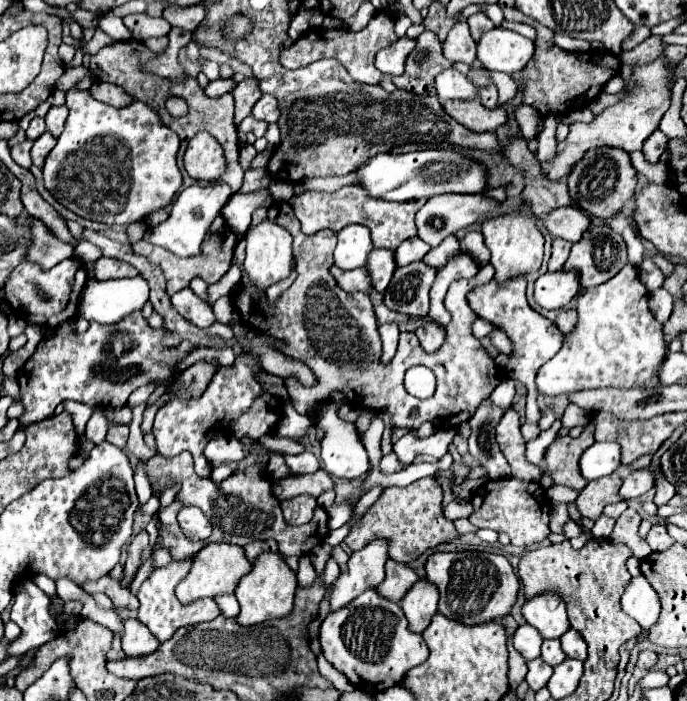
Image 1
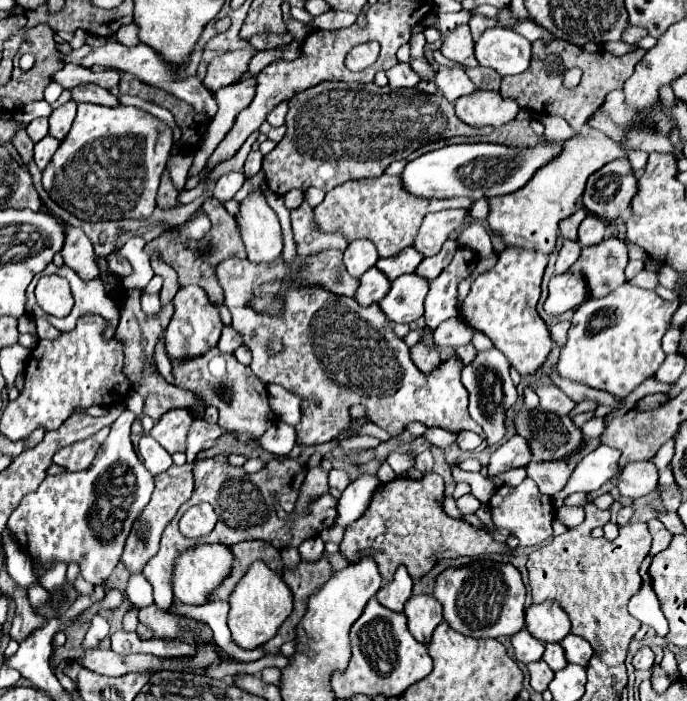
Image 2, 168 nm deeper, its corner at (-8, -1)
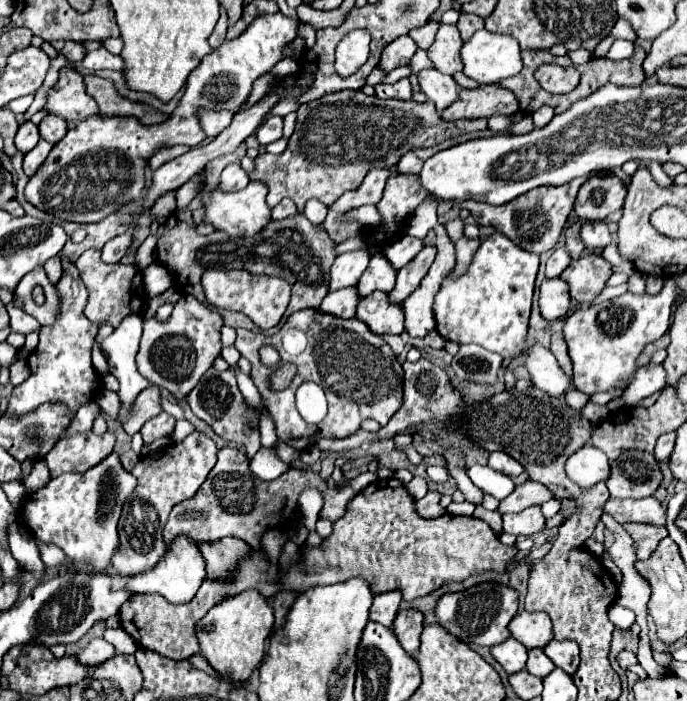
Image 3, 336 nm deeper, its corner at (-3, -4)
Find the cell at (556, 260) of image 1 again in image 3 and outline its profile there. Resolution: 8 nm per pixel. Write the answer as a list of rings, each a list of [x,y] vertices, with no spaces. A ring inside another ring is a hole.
[[[559,248],[559,250],[555,250],[555,252],[549,256],[545,276],[547,276],[547,278],[557,278],[569,264],[571,264],[571,258],[569,258],[567,250],[565,250],[565,248]]]

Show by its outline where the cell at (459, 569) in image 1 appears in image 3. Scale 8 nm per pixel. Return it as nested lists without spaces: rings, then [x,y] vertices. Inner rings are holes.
[[[485,582],[477,584],[465,592],[457,594],[445,594],[437,602],[437,618],[453,636],[457,636],[463,642],[473,642],[479,646],[495,646],[509,638],[507,624],[517,614],[517,592],[509,586]]]

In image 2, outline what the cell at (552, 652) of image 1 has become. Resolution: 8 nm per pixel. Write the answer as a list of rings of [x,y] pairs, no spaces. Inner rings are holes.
[[[546,643],[544,647],[546,647],[546,651],[544,651],[542,659],[550,665],[552,671],[558,671],[558,669],[562,669],[562,667],[568,665],[566,655],[564,655],[564,649],[562,649],[560,643]]]

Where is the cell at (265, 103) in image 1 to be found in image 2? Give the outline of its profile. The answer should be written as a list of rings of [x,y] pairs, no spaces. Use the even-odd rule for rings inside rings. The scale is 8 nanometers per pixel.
[[[278,103],[270,113],[268,113],[268,117],[266,117],[266,121],[270,123],[270,125],[274,125],[274,127],[278,127],[278,125],[284,125],[284,117],[286,117],[286,111],[288,111],[288,105],[286,103]]]

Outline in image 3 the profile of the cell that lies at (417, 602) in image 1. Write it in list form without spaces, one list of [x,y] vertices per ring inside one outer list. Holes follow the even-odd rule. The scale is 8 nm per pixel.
[[[401,610],[393,622],[393,632],[401,648],[413,656],[419,650],[419,634],[423,630],[423,616],[419,610]]]

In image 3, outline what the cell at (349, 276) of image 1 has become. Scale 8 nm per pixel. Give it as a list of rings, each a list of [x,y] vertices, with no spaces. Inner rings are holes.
[[[173,212],[167,222],[165,230],[157,242],[155,256],[161,264],[171,266],[175,272],[175,286],[183,294],[191,294],[197,300],[205,302],[201,276],[205,270],[219,268],[219,270],[247,270],[251,274],[265,274],[265,276],[279,276],[291,284],[291,302],[287,306],[285,316],[305,310],[317,308],[321,298],[325,298],[327,284],[329,284],[329,268],[333,264],[335,244],[325,234],[323,226],[311,224],[303,214],[295,214],[283,220],[271,220],[261,232],[251,238],[229,238],[225,232],[215,230],[209,236],[199,236],[191,212]]]

